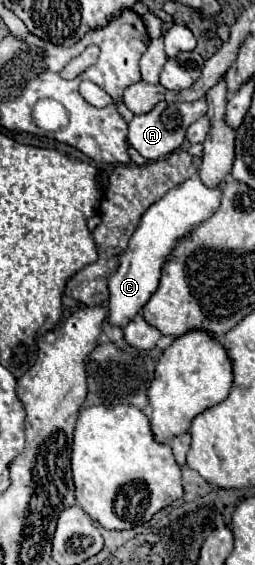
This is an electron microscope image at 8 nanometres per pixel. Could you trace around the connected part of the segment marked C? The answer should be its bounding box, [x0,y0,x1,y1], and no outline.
[107,178,221,328]

